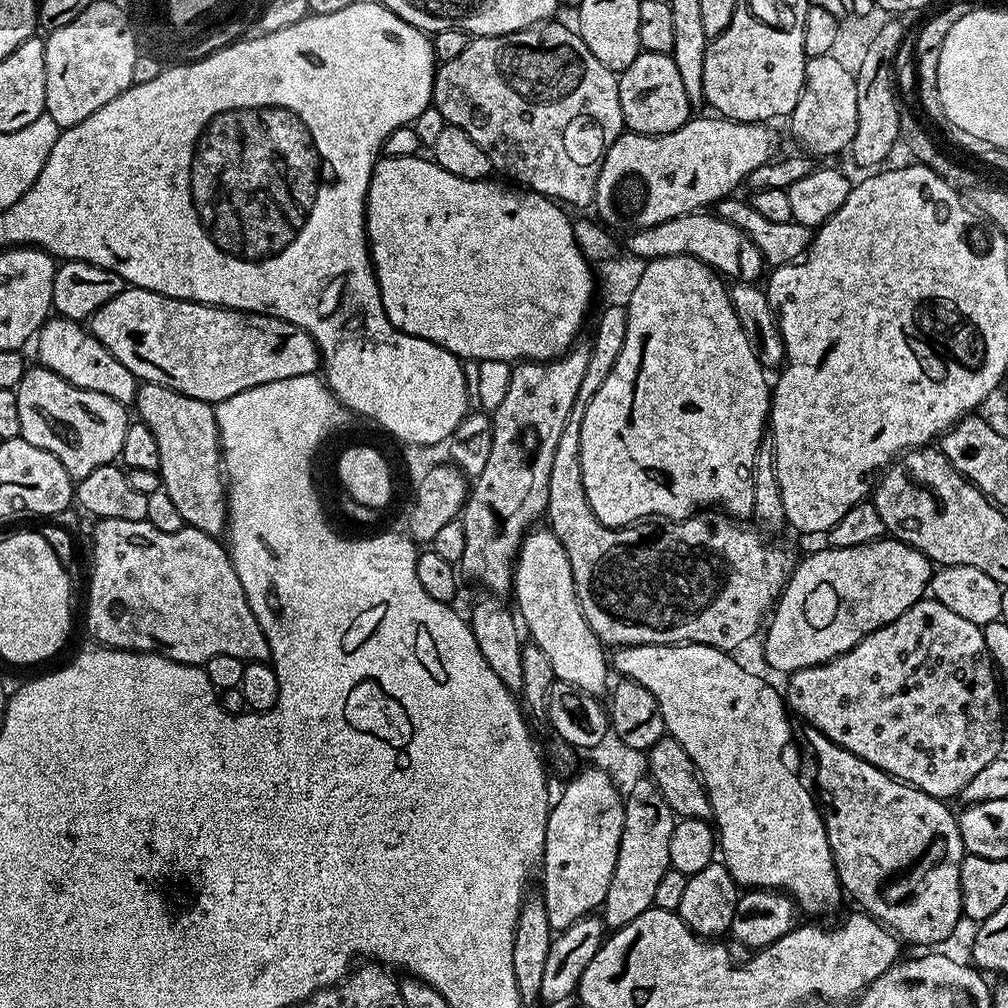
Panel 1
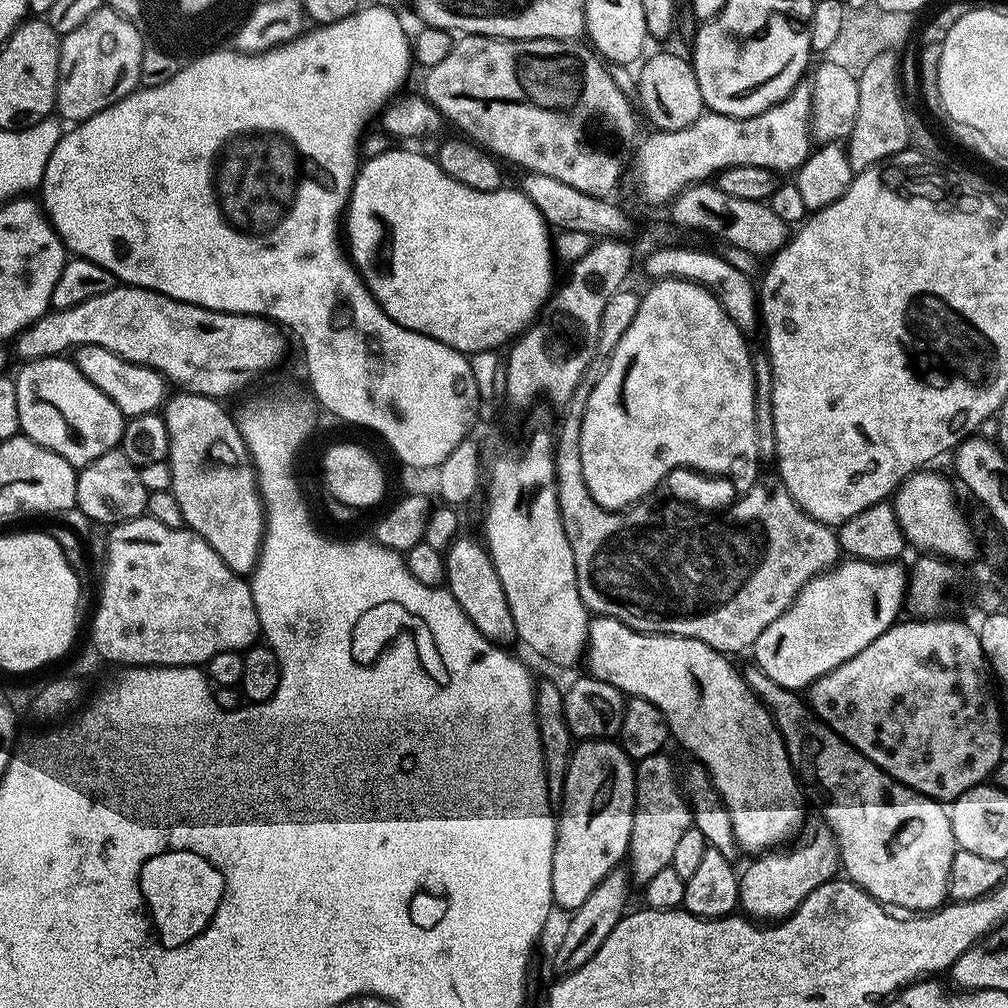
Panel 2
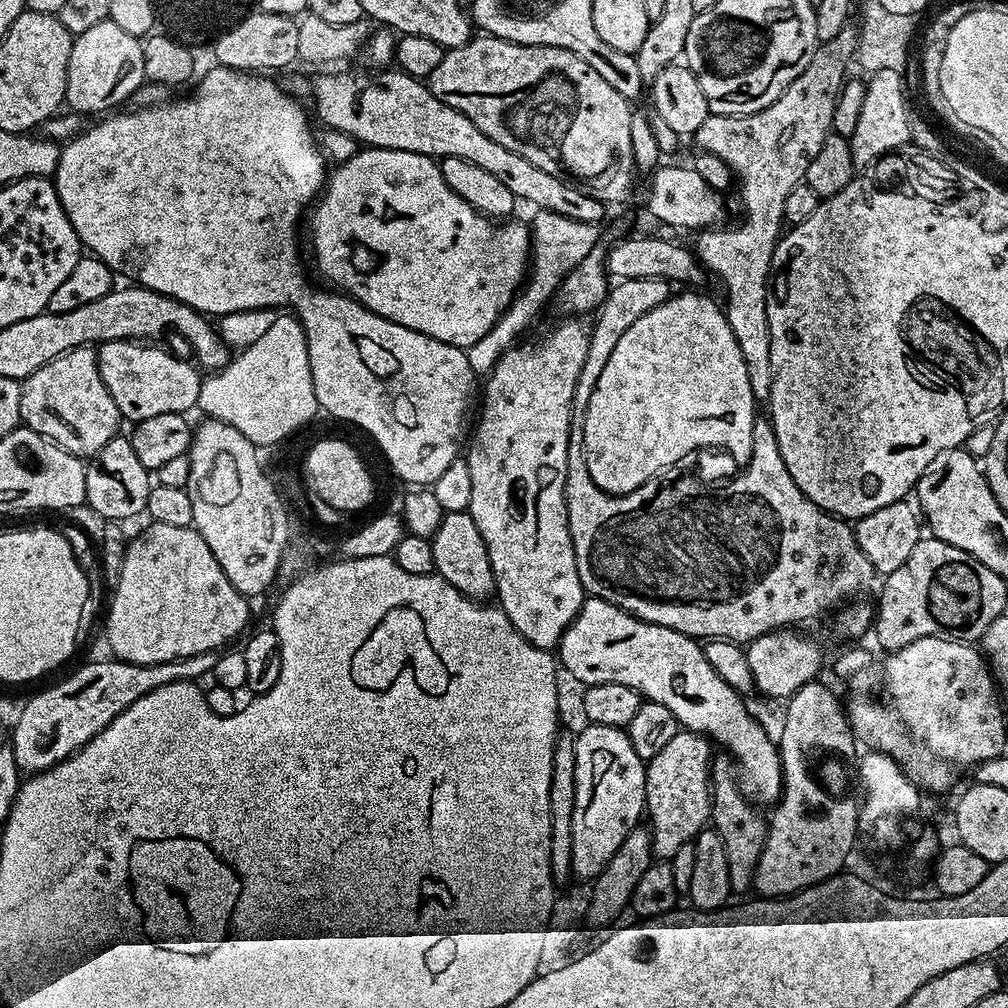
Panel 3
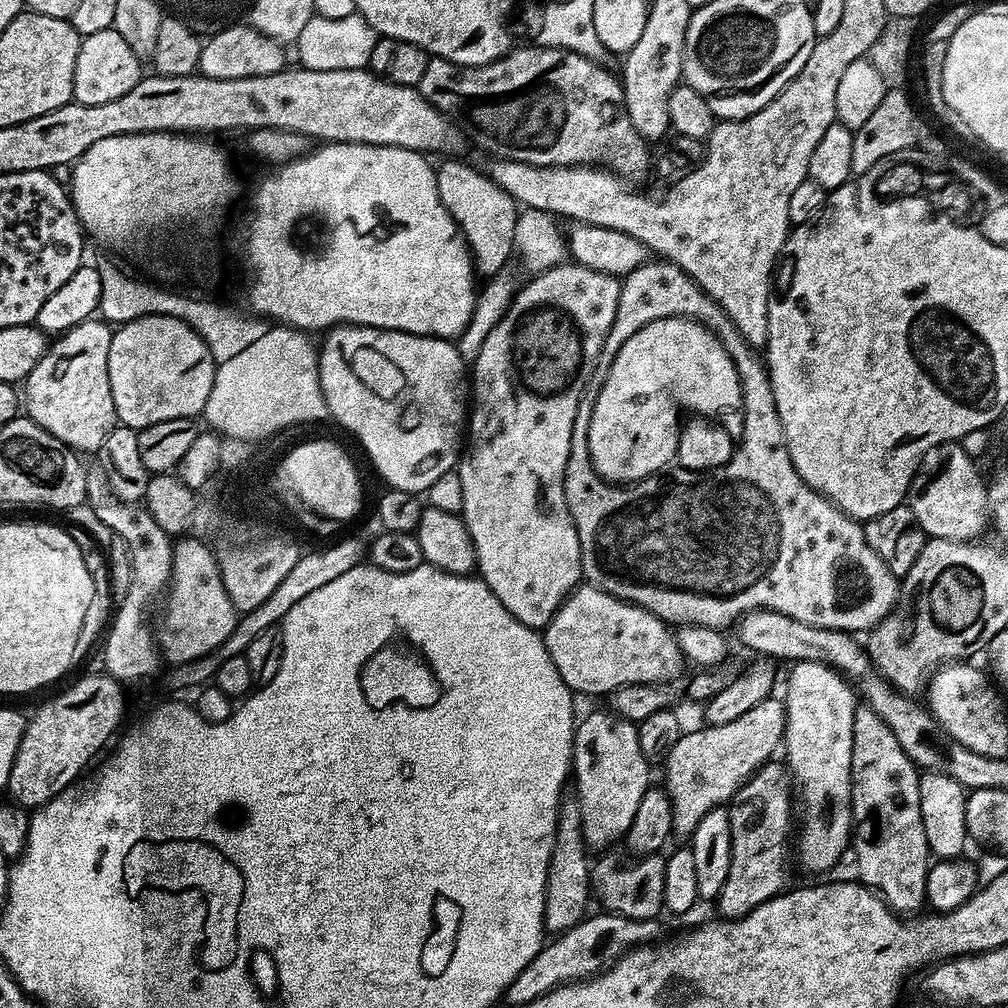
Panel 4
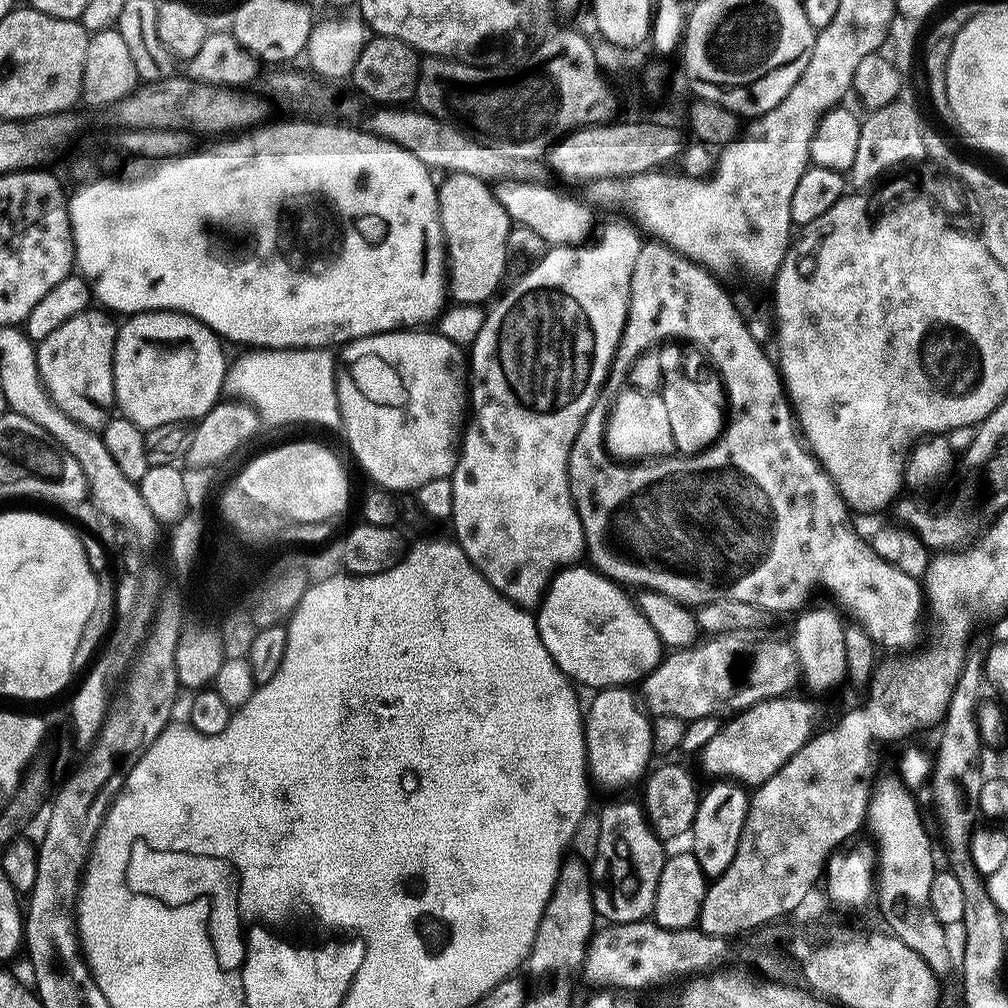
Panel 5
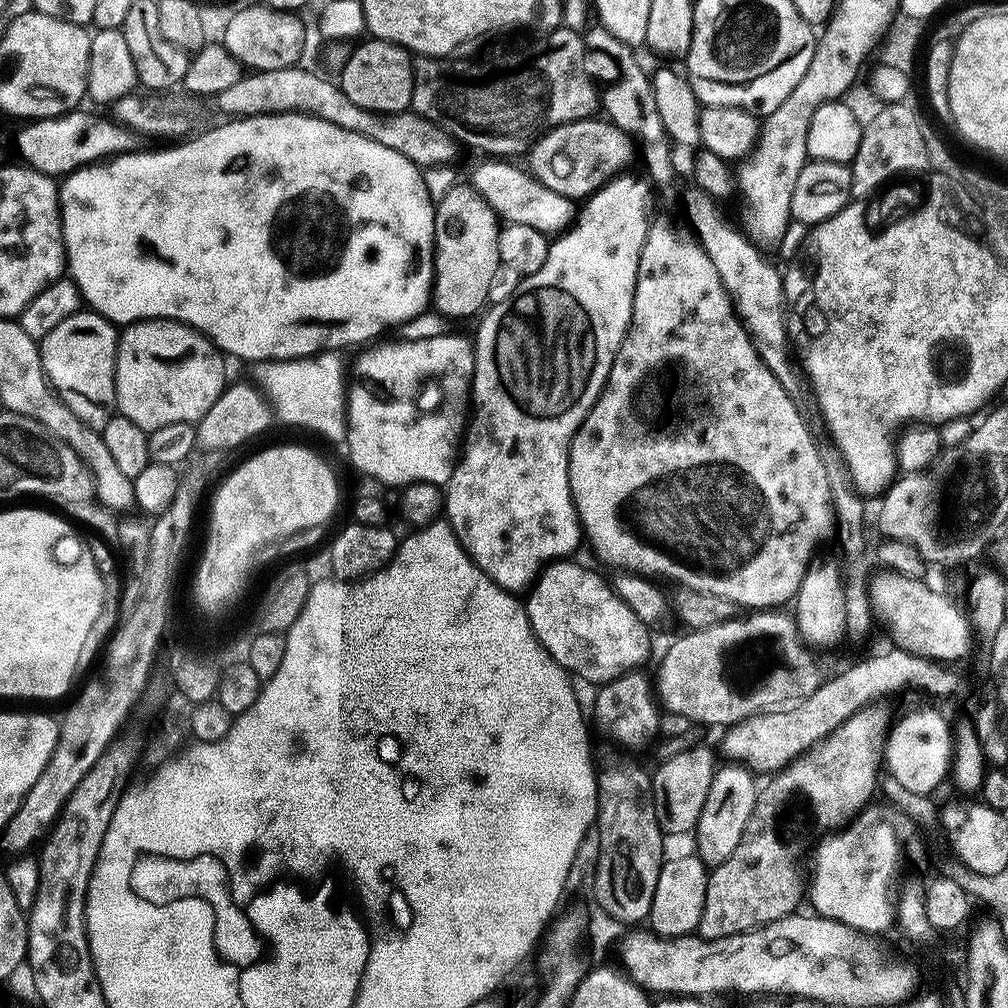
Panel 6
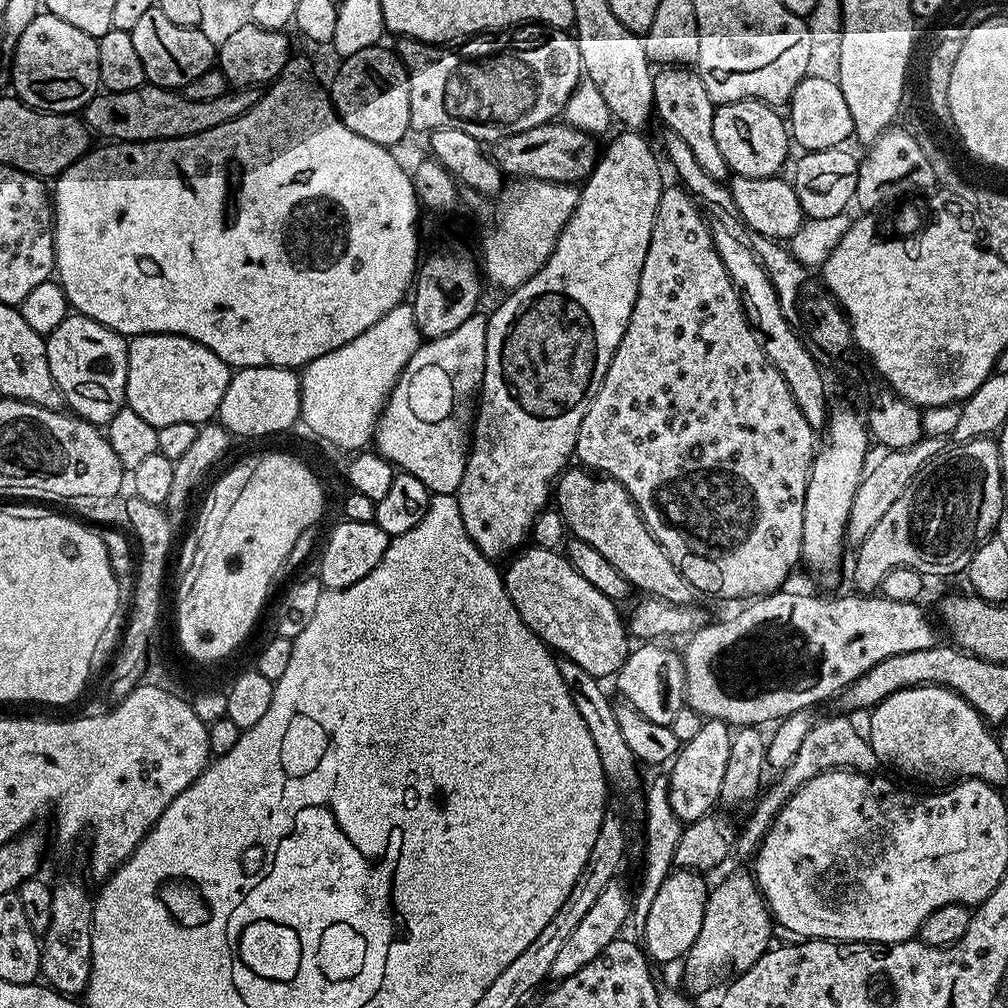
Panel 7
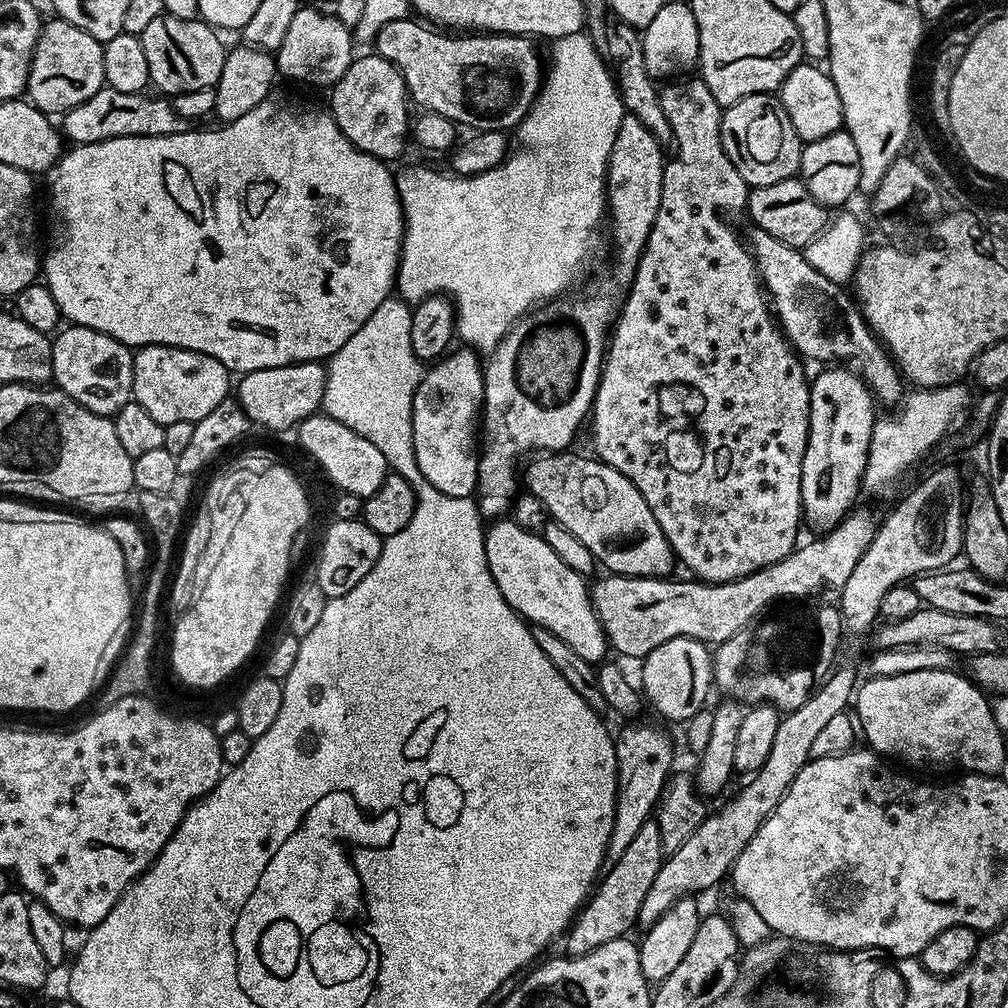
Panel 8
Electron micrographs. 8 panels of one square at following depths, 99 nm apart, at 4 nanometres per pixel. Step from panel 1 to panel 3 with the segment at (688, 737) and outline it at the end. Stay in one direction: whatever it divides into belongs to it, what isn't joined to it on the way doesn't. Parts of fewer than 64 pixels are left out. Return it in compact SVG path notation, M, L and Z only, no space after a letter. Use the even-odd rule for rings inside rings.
M588 596L584 605L580 607L580 613L572 620L572 625L564 631L564 637L558 645L558 660L563 671L565 668L574 679L581 680L581 685L618 682L622 686L630 686L639 692L645 701L653 700L666 706L666 710L674 714L677 725L681 729L699 732L709 741L717 745L720 743L722 747L728 748L729 754L736 759L735 771L738 773L740 790L753 805L772 803L775 805L781 799L784 788L784 769L780 762L777 741L773 737L771 740L767 730L748 713L748 708L744 705L745 697L735 692L716 673L714 666L706 662L703 647L693 637L670 630L666 626L639 620L638 617L623 612L618 606L602 598Z

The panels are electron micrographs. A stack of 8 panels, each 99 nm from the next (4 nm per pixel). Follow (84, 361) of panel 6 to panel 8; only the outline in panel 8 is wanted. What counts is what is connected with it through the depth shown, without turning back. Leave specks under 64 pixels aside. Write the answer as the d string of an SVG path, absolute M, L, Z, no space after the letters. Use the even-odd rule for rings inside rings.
M81 324L64 326L55 333L52 340L52 380L55 387L60 388L70 398L74 398L74 402L86 406L86 410L111 418L118 410L122 410L122 406L126 406L132 400L133 355L133 349L129 348L127 344L118 342L110 334L90 330Z

